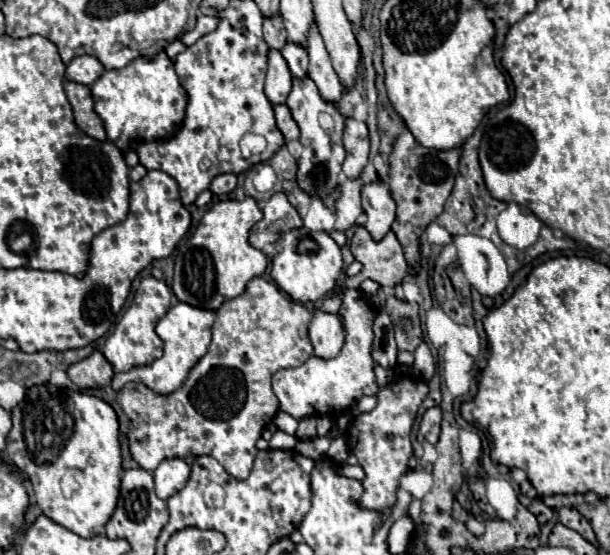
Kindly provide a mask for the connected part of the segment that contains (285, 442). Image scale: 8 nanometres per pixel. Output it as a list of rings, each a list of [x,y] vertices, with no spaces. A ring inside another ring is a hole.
[[[276,431],[272,440],[270,440],[270,448],[280,448],[280,450],[292,450],[296,446],[298,439],[294,436],[286,434],[282,431]]]

